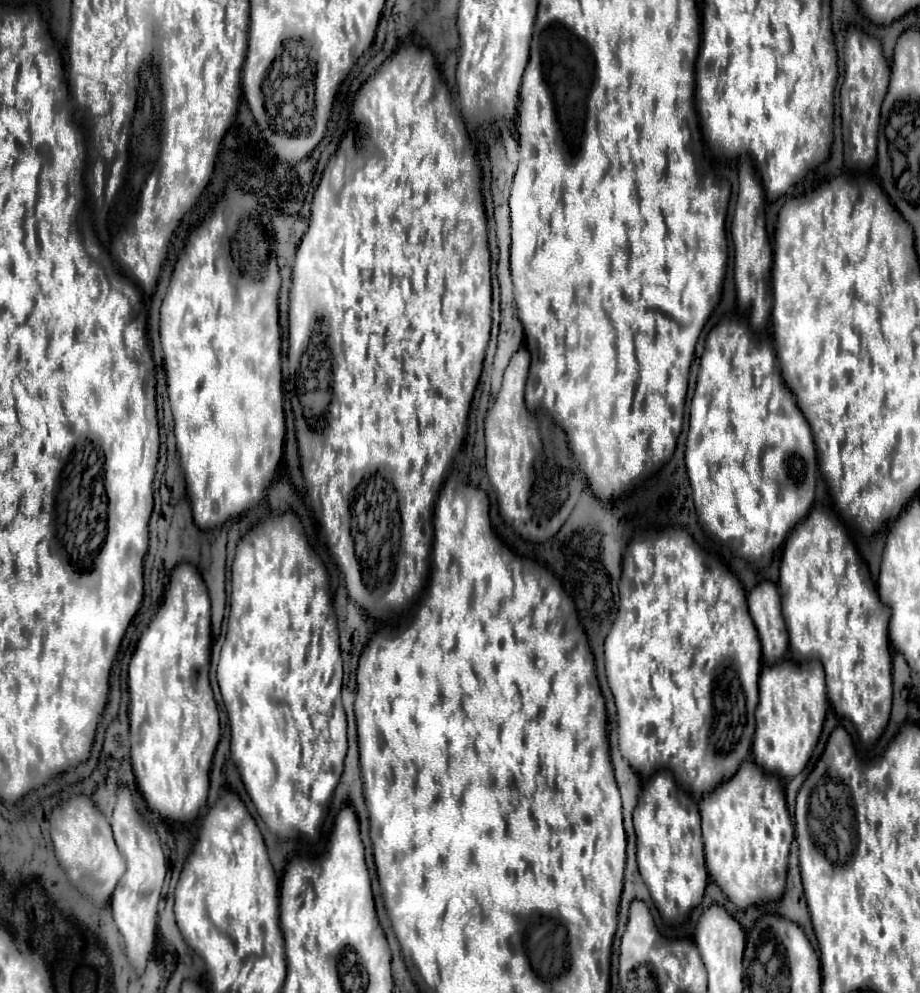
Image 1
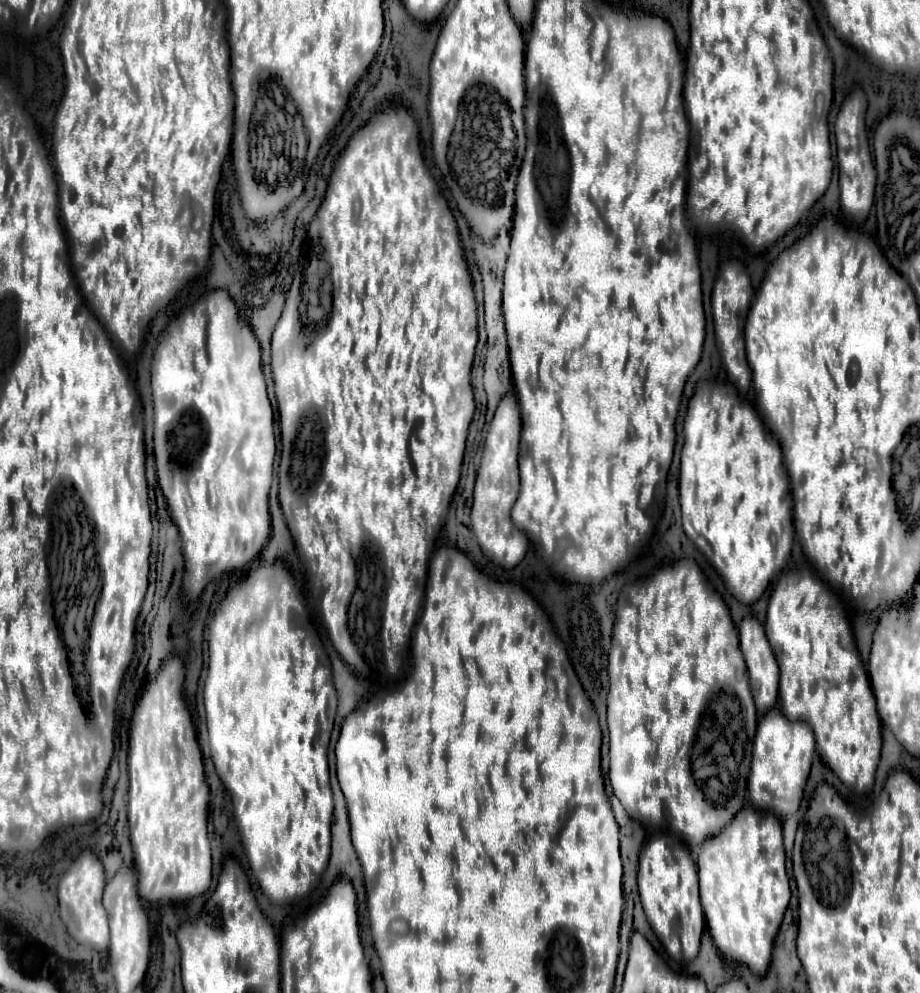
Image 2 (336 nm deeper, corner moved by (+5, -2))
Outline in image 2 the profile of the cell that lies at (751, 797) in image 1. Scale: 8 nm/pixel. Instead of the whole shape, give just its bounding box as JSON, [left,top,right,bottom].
[698,807,790,977]

